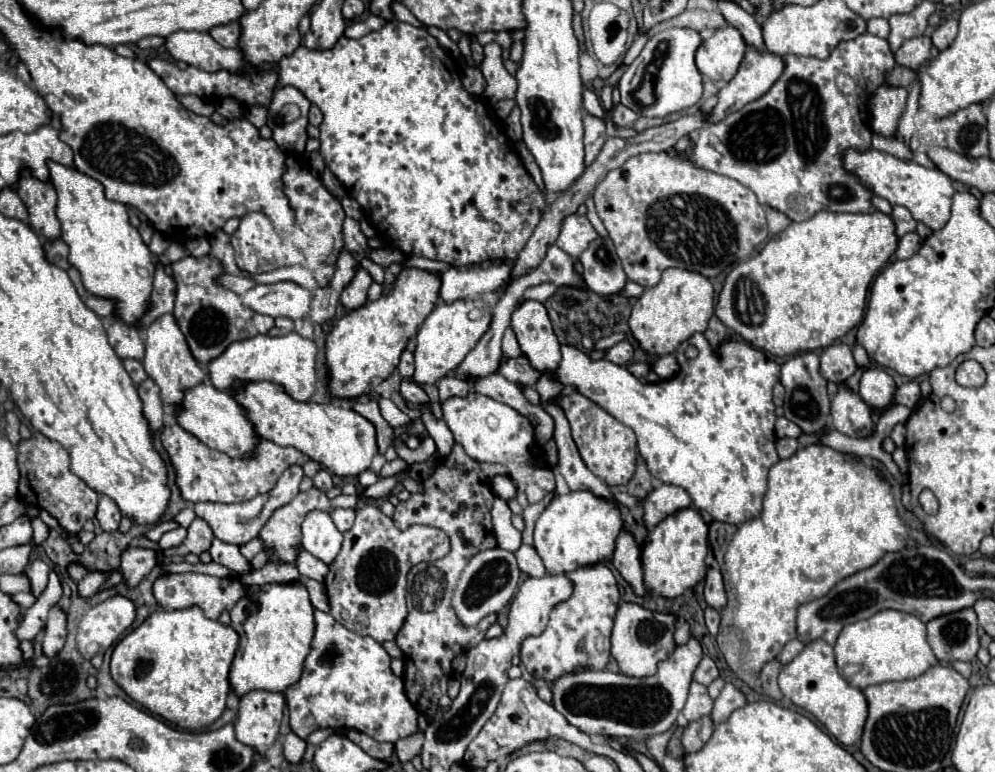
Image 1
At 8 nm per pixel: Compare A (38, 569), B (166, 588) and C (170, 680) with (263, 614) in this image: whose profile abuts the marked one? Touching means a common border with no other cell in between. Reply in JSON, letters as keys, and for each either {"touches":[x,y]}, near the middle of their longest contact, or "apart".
{"A":"apart","B":{"touches":[239,599]},"C":{"touches":[234,656]}}

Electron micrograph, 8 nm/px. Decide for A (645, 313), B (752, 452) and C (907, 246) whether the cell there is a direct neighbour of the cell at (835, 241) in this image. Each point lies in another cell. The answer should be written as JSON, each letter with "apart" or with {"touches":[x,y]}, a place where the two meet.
{"A":{"touches":[714,306]},"B":{"touches":[758,348]},"C":{"touches":[896,248]}}

